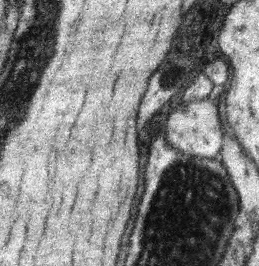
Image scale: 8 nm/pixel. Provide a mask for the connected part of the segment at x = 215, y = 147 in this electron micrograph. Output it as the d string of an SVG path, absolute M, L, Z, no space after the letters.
M213 94L200 100L182 102L177 109L173 109L169 113L163 133L173 149L186 153L189 157L198 157L199 159L220 158L223 134L216 95Z

